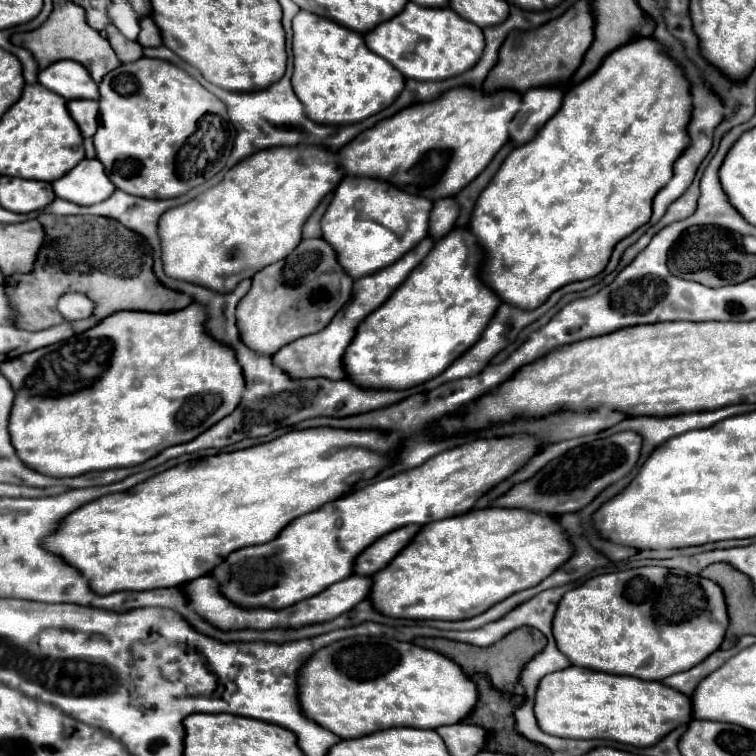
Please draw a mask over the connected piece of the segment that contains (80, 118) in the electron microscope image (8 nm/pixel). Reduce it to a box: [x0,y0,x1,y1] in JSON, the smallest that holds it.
[68,99,98,137]

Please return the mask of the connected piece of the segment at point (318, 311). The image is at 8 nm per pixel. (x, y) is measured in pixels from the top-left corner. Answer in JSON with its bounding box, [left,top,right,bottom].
[236,239,354,355]

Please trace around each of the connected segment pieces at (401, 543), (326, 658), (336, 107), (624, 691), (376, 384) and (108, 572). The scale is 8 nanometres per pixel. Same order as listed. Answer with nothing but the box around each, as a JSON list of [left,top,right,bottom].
[[352,525,420,577],[298,637,478,739],[292,11,404,125],[534,667,692,747],[342,229,502,389],[42,427,396,595]]

